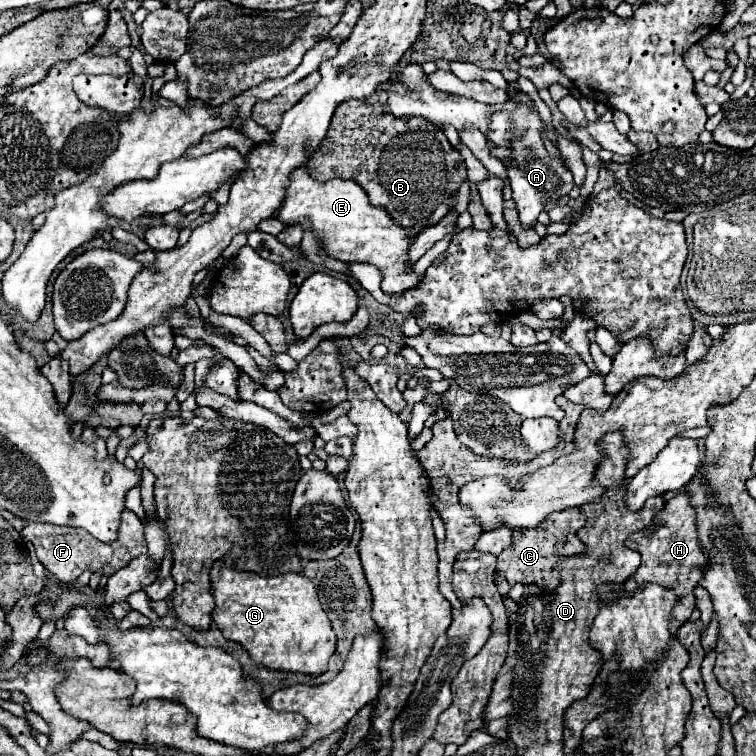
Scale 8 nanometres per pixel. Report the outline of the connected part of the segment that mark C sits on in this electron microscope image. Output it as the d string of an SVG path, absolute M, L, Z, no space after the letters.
M566 508L562 512L552 512L540 526L536 528L514 528L512 544L498 554L496 558L496 588L502 596L508 594L510 586L516 582L522 584L538 584L542 590L554 592L558 586L558 576L554 564L558 556L572 556L584 552L584 544L576 538L576 530L584 526L584 516L578 508Z

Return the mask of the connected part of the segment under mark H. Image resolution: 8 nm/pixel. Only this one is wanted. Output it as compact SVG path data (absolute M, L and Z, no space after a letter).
M684 490L676 492L676 496L664 504L664 508L660 510L660 514L656 518L662 520L662 526L656 530L654 536L648 538L642 534L632 534L626 540L626 546L630 550L640 552L640 556L642 556L642 564L626 580L626 588L630 588L634 592L634 588L638 588L638 584L642 584L642 582L658 582L666 588L674 588L678 594L678 604L674 606L674 624L670 624L670 630L676 632L676 628L682 622L686 622L690 618L692 610L696 608L694 588L698 586L700 578L704 576L708 556L700 548L698 526L696 526L696 508L690 504L688 492L684 492Z

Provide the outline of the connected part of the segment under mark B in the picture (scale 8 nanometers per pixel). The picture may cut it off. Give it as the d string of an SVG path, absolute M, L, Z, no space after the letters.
M374 92L372 96L362 100L342 102L334 112L334 118L322 148L312 156L308 164L308 172L322 182L330 178L354 180L356 184L364 188L370 204L382 206L400 228L410 232L410 238L412 238L420 234L422 230L438 224L450 212L452 198L456 196L456 190L466 178L466 164L462 156L450 146L444 132L434 128L434 124L426 124L426 120L390 118L386 116L386 112L382 114L380 102L382 102L380 92Z

